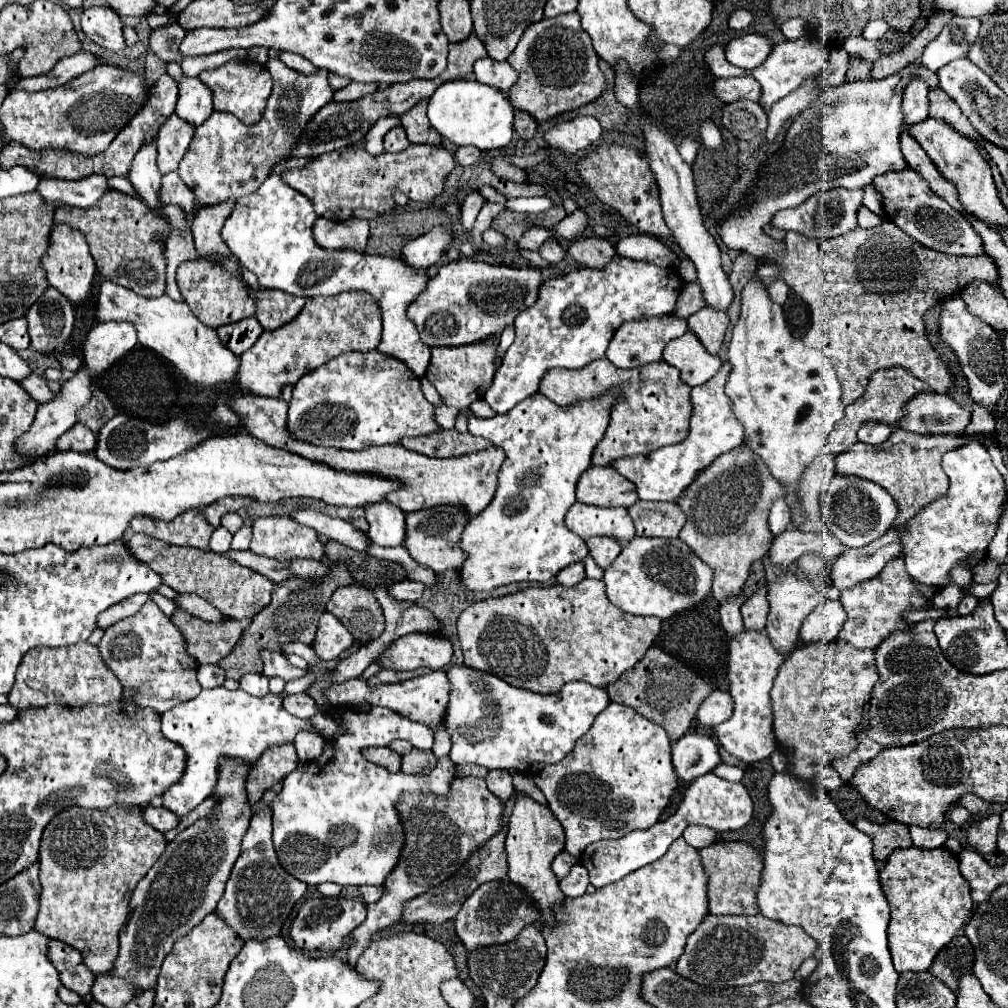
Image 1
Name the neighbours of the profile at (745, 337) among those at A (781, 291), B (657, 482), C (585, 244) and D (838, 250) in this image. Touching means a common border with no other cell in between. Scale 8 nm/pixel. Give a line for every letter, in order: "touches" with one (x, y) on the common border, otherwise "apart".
A: touches (770, 297)
B: touches (732, 404)
C: apart
D: touches (831, 365)

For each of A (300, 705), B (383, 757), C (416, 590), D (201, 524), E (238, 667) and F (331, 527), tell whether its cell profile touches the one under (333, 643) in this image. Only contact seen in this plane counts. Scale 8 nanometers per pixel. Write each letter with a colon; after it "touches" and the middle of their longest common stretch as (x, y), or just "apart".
A: apart
B: apart
C: apart
D: apart
E: touches (317, 627)
F: apart

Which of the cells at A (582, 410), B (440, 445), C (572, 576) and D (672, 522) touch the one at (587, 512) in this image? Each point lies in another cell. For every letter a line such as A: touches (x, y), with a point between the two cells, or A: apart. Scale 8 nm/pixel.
A: touches (570, 529)
B: apart
C: apart
D: touches (632, 522)

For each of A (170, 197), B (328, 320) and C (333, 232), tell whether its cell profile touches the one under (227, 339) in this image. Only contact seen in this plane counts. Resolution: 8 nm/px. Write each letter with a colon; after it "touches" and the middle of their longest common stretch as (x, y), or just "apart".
A: apart
B: touches (252, 345)
C: apart

